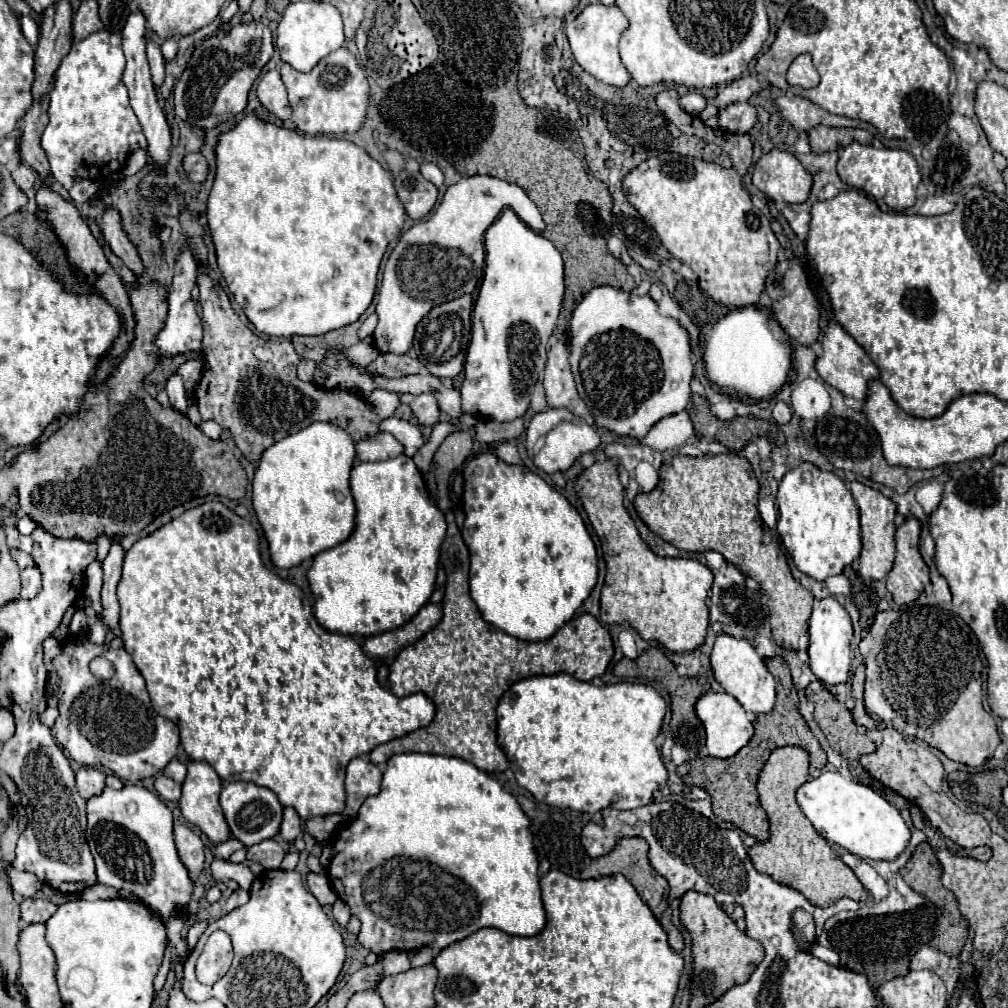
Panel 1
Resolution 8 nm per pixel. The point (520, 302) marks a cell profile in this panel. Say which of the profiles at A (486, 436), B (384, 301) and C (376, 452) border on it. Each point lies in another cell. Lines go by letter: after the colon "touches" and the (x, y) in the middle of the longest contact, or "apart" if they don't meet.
A: touches (501, 421)
B: touches (492, 223)
C: apart

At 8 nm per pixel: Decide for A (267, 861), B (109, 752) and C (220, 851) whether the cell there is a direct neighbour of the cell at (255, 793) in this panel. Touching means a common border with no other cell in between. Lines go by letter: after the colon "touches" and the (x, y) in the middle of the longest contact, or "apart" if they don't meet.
A: touches (263, 840)
B: apart
C: touches (240, 840)

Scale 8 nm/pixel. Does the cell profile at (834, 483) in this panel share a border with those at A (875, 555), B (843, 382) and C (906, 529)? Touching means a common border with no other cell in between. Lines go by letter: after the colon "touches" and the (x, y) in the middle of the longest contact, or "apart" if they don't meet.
A: touches (859, 517)
B: apart
C: apart

